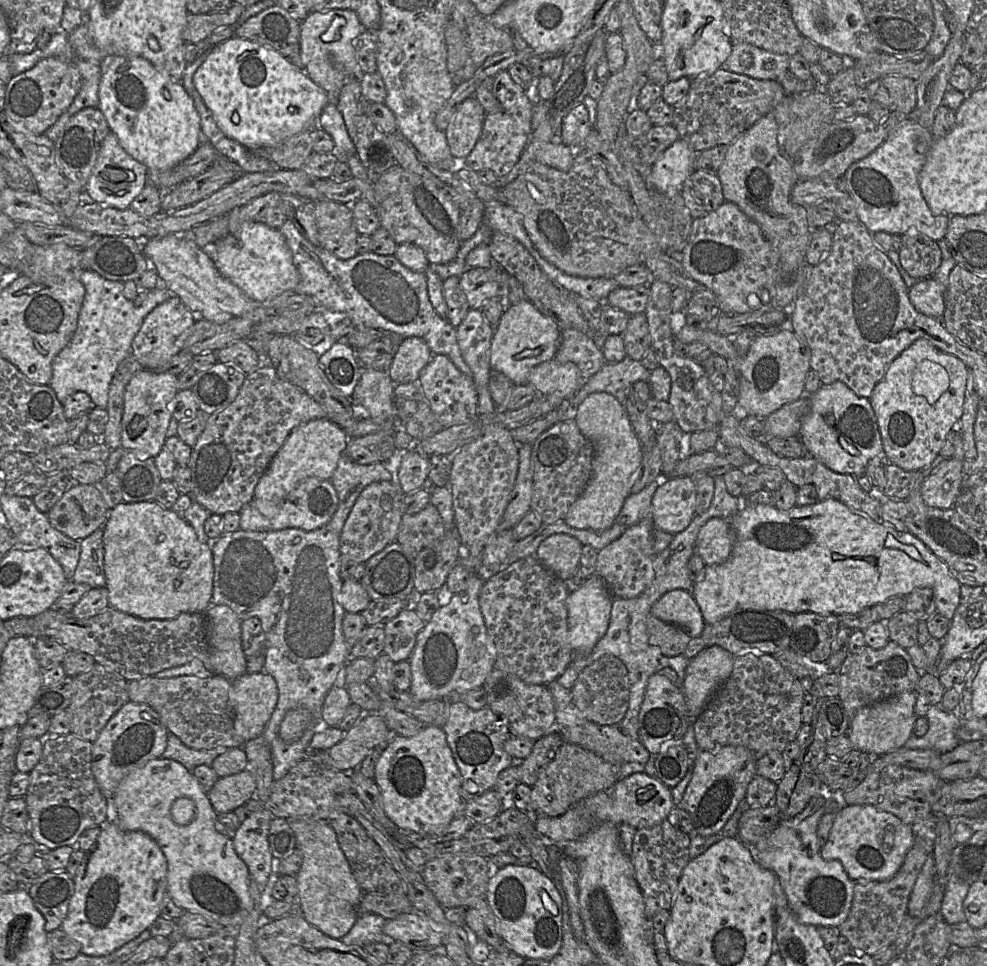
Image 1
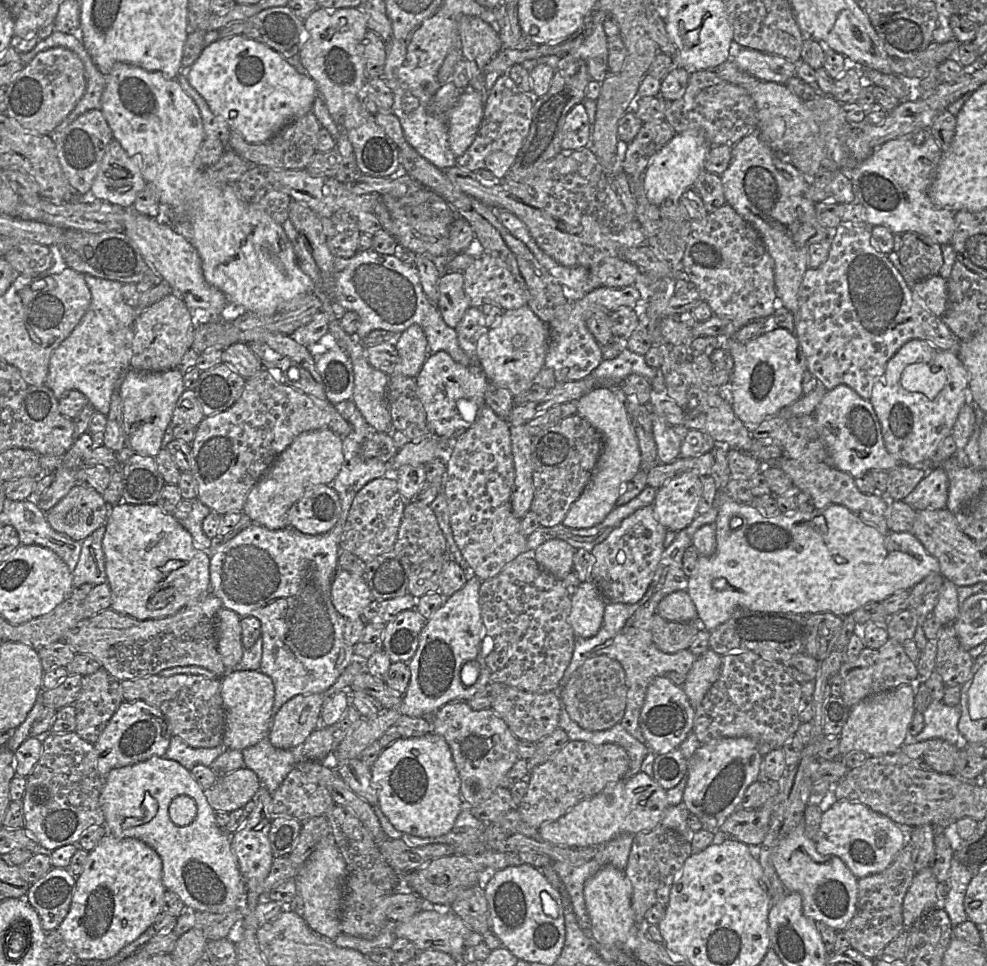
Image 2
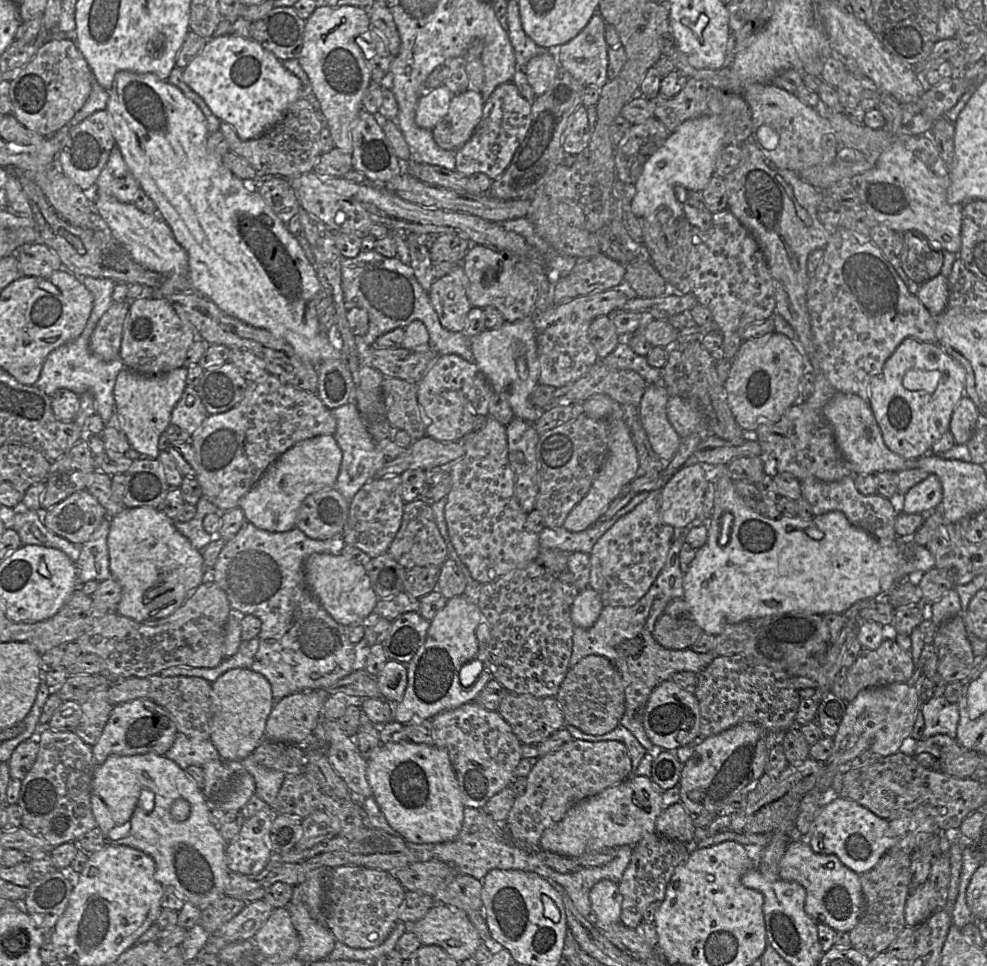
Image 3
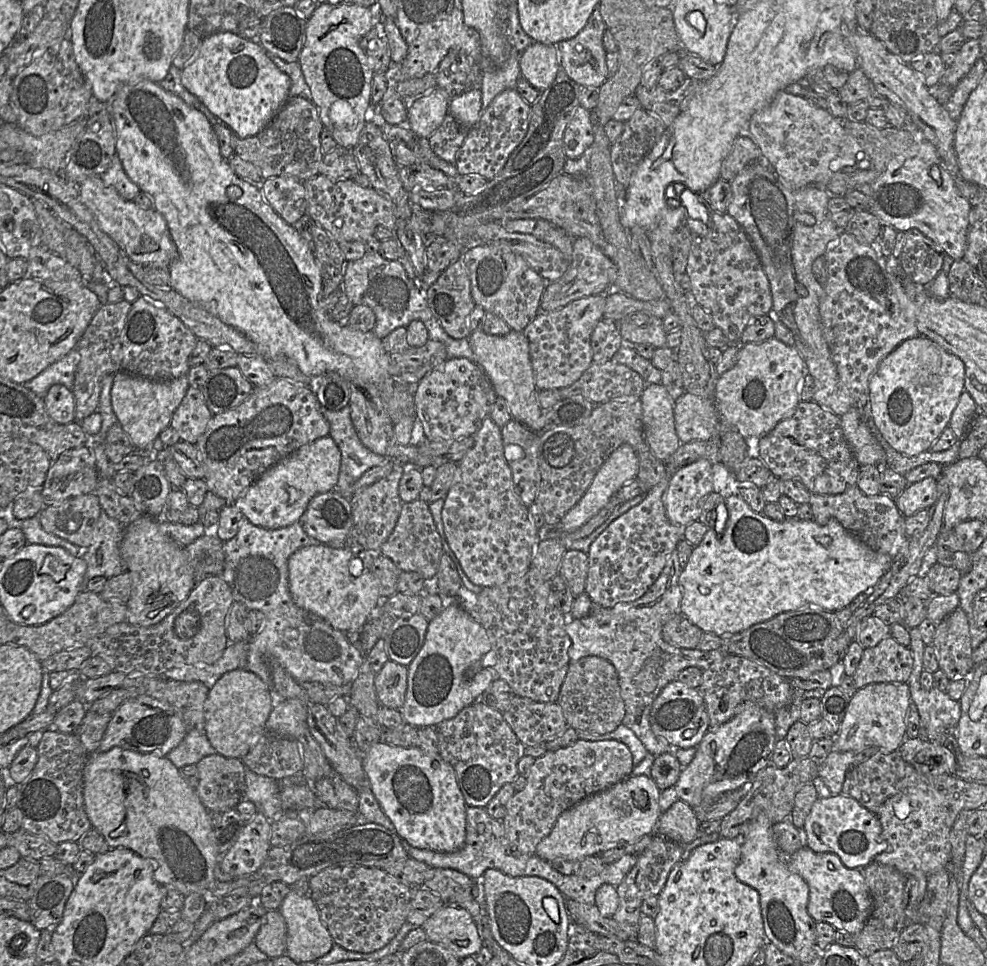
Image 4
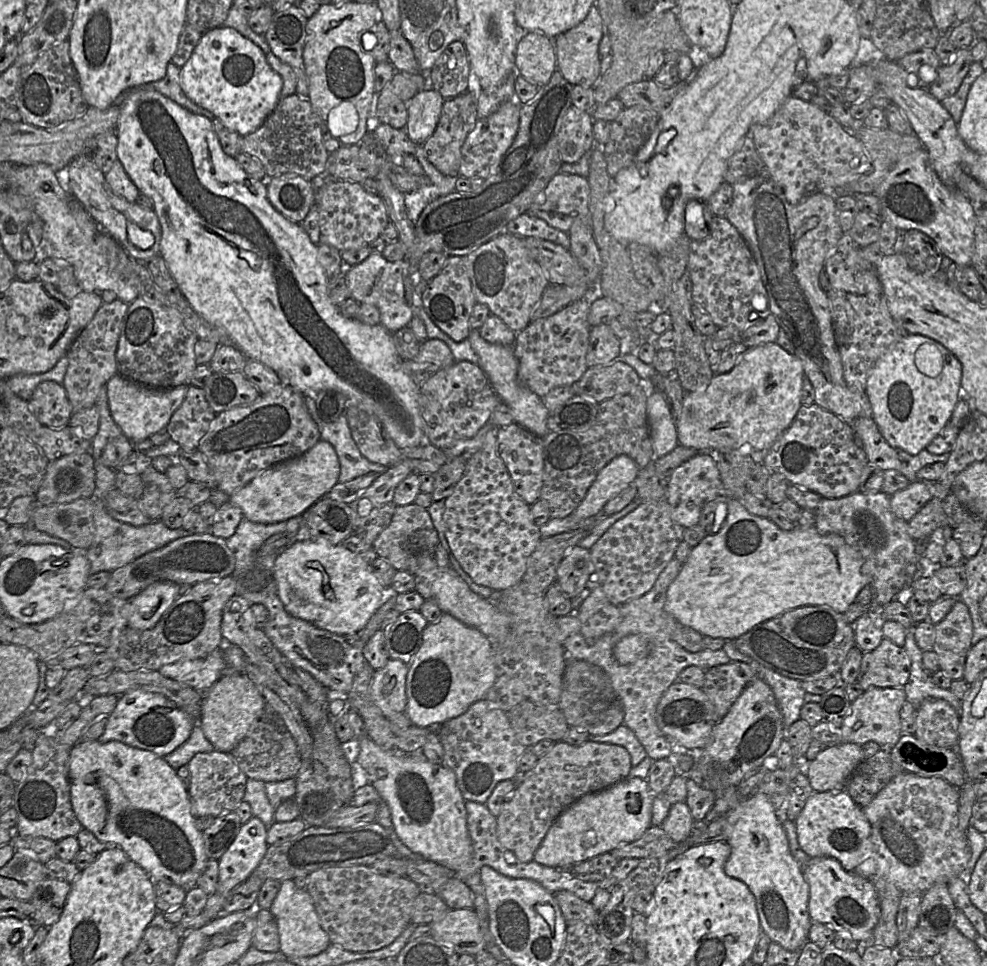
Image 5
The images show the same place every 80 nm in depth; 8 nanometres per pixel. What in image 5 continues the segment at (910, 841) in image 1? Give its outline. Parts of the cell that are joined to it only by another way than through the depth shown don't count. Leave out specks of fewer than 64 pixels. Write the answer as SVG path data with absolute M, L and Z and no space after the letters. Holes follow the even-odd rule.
M845 790L813 792L794 823L799 845L811 858L832 857L839 861L844 870L853 871L873 853L871 825L862 807L857 805Z

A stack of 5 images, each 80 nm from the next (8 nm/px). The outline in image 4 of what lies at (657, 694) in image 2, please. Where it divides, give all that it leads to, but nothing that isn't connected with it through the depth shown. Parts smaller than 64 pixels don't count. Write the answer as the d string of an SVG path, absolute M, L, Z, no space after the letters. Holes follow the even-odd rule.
M677 680L668 683L654 700L650 724L656 735L664 737L672 746L681 749L697 747L710 728L705 702L698 689Z

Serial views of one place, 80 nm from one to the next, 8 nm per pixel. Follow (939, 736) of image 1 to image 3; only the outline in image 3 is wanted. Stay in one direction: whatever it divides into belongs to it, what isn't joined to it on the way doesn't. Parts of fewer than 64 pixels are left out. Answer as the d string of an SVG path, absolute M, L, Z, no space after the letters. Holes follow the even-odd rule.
M933 696L928 702L920 704L920 712L924 718L920 740L936 734L945 734L956 739L960 717L958 704L948 702L944 696Z

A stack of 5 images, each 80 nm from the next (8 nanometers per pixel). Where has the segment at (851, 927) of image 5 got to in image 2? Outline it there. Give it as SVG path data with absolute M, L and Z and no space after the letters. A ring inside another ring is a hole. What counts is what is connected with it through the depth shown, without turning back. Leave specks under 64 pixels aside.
M804 820L774 849L772 863L787 892L801 895L806 917L823 922L836 931L846 927L856 910L858 879L839 857L821 855L817 851L815 842L806 836Z

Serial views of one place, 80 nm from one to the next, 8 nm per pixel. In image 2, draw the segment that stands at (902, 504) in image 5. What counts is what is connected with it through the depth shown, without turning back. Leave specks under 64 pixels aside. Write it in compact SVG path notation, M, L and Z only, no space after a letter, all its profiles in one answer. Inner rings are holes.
M942 467L931 468L904 499L916 511L946 508L949 481Z

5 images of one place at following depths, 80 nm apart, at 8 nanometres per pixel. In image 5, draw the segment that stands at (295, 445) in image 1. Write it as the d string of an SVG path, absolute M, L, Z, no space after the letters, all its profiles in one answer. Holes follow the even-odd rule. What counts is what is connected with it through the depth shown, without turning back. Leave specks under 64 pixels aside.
M324 440L291 460L274 465L258 474L246 486L230 496L230 502L242 509L244 518L255 523L273 524L300 516L339 482L340 463L334 447Z

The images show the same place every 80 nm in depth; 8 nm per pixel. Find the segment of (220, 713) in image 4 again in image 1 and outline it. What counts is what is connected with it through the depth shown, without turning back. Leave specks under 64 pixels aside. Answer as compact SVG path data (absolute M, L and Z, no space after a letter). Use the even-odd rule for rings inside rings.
M245 673L232 681L229 700L234 712L234 728L245 741L262 735L278 701L278 687L275 679L266 673Z

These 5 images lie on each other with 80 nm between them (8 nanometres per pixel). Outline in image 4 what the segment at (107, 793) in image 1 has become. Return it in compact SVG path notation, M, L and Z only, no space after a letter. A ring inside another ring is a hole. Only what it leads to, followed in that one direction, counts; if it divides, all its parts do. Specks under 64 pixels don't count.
M140 695L122 703L112 714L97 752L104 753L113 747L121 747L166 756L184 739L187 732L182 718L171 706L156 698Z

